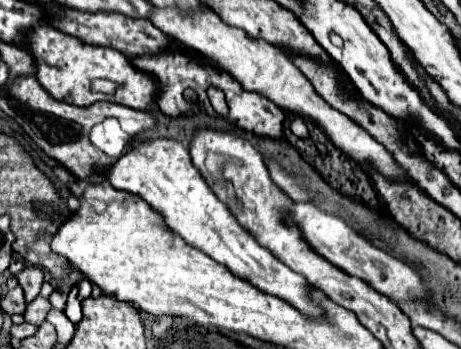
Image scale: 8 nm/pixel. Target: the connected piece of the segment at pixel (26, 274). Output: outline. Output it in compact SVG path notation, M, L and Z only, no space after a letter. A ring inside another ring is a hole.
M26 267L22 269L18 275L16 275L20 287L24 289L24 295L26 295L26 303L34 301L34 297L38 297L40 293L40 287L42 287L42 281L44 281L44 273L42 269L38 267Z

